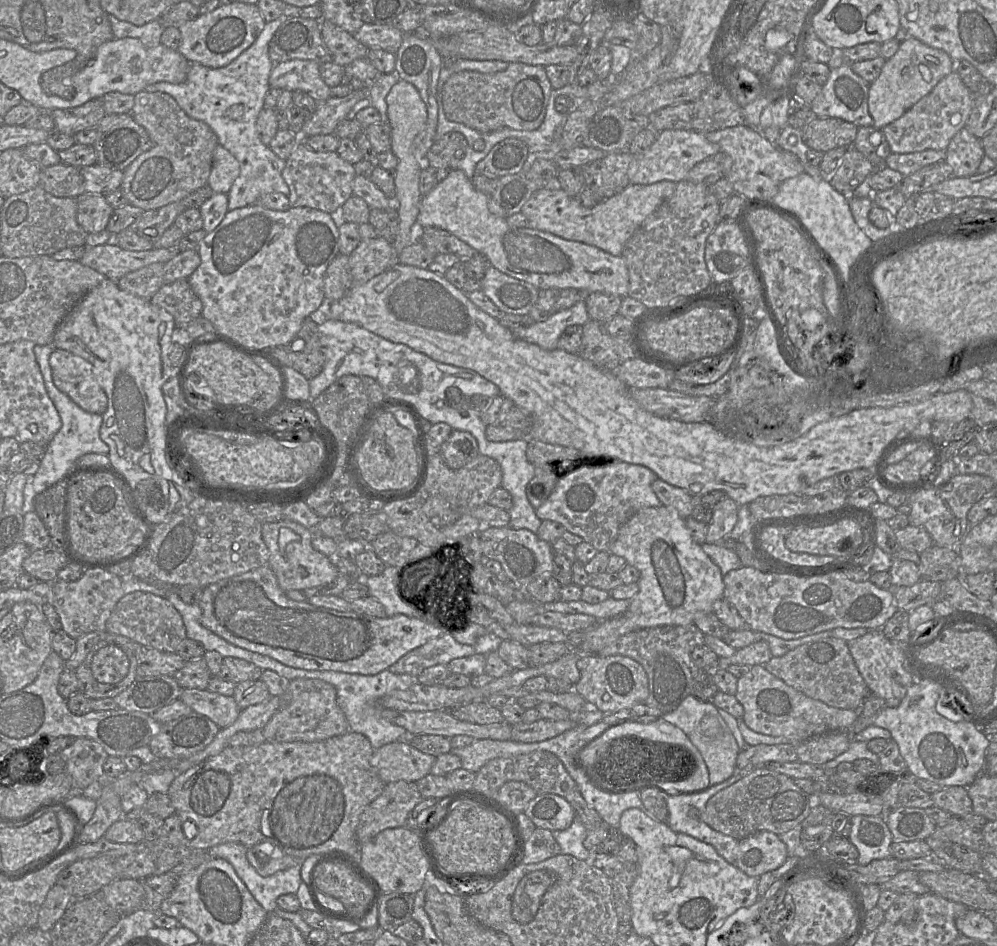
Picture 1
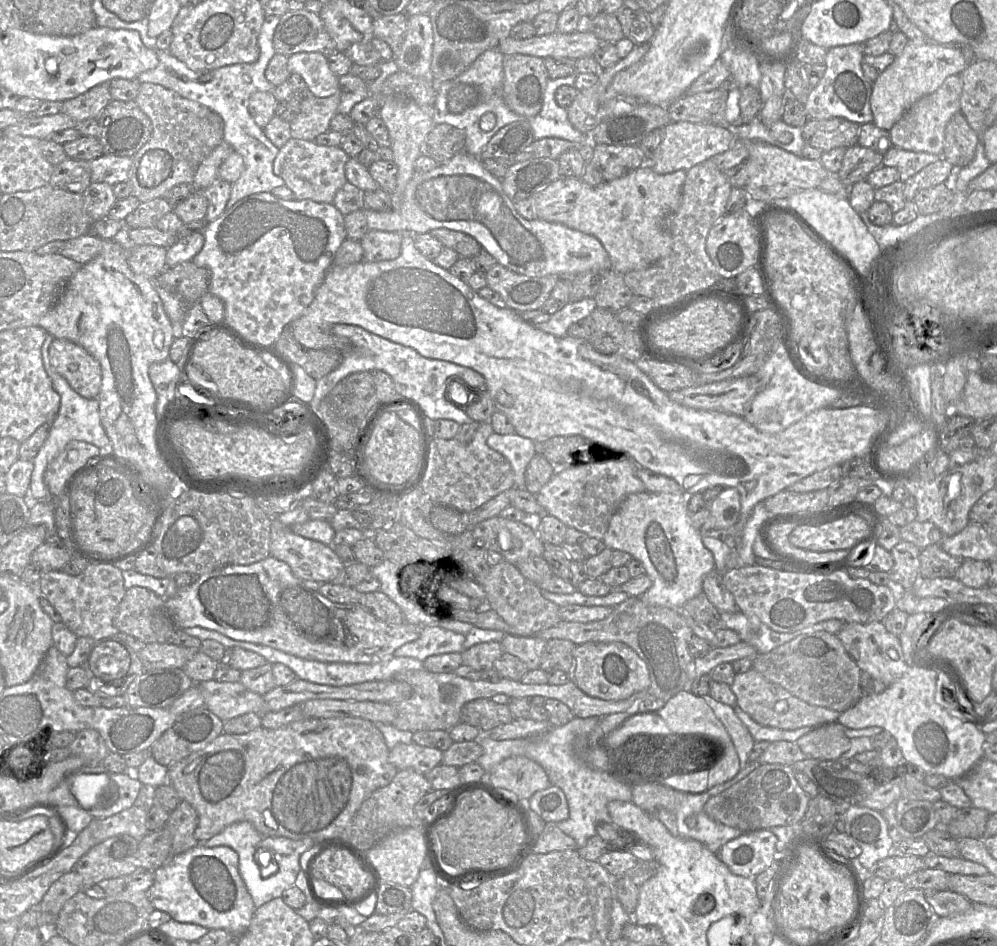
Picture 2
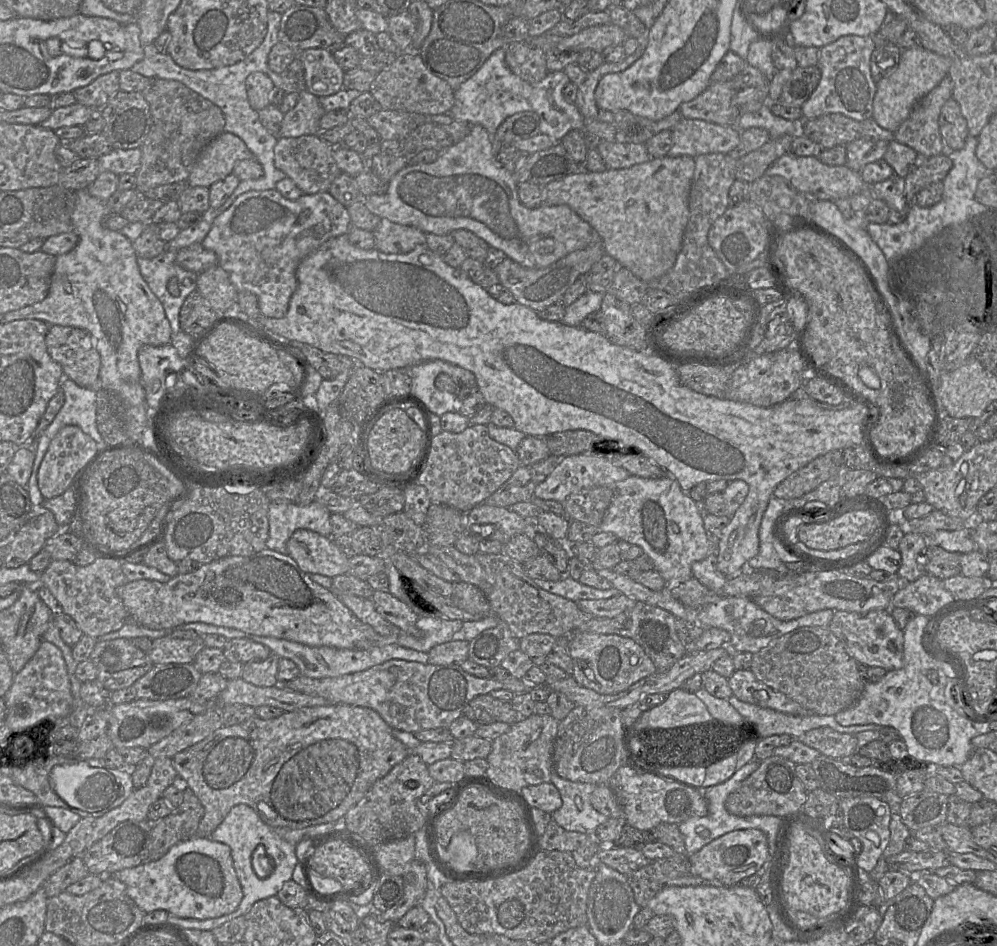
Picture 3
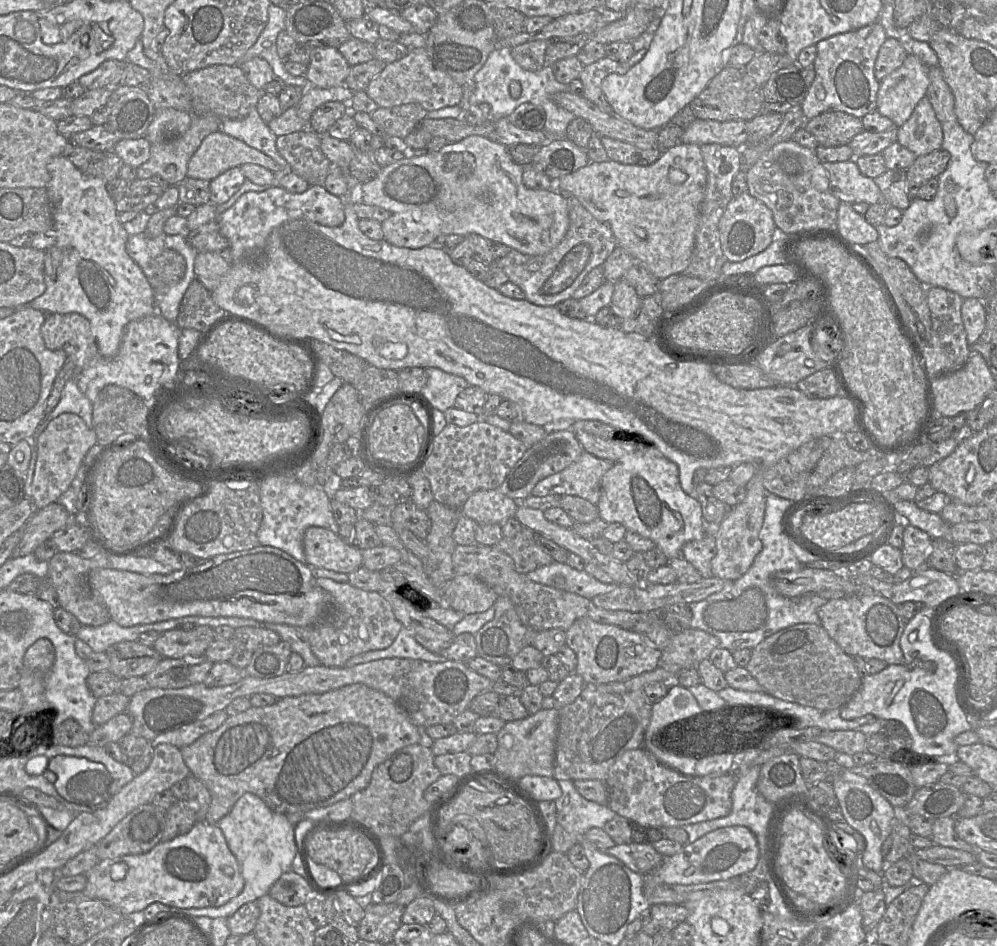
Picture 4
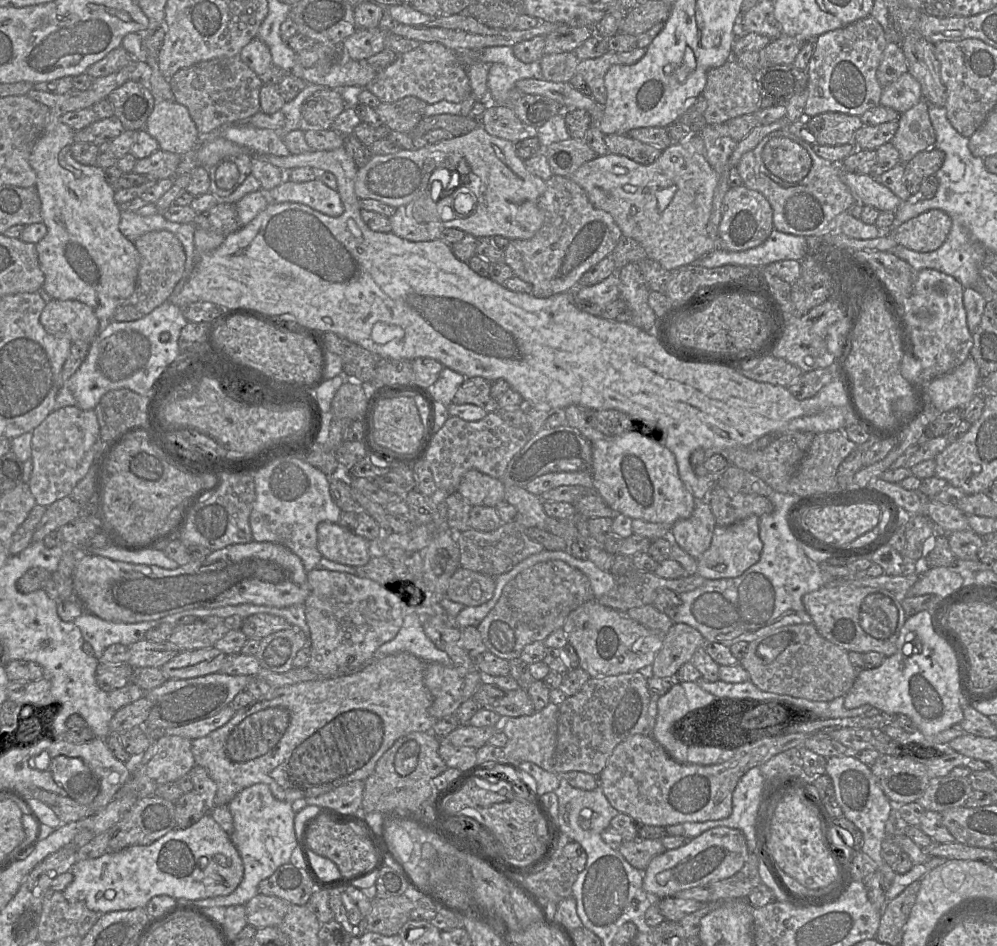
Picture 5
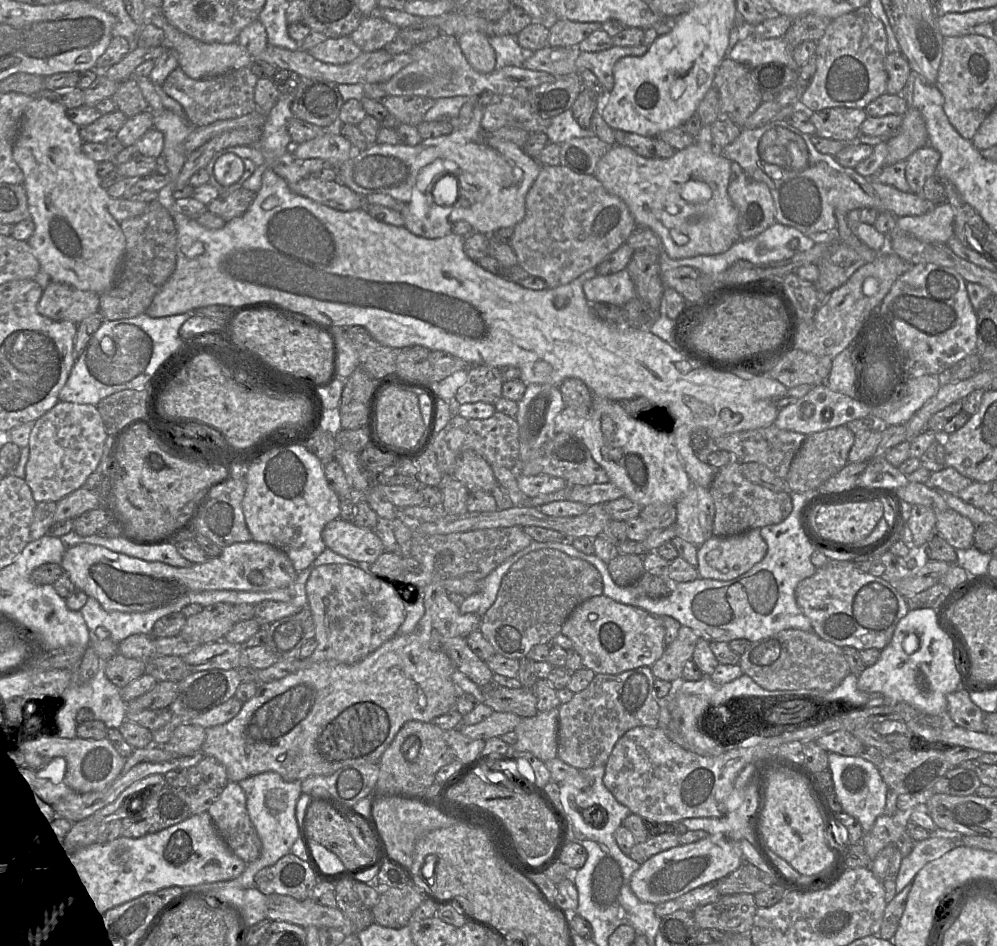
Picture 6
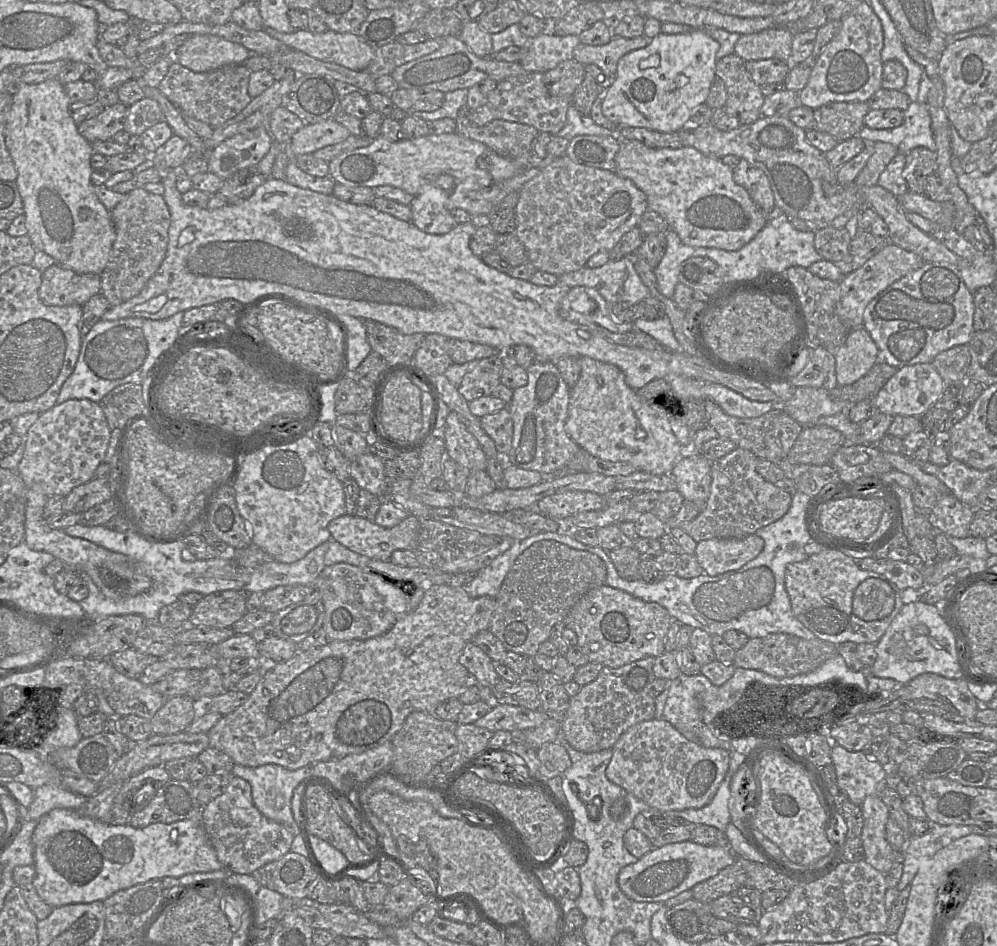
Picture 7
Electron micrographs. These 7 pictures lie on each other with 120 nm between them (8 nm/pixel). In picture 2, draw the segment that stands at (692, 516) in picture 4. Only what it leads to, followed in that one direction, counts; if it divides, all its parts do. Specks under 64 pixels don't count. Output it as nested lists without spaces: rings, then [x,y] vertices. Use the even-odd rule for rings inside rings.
[[[648,491],[631,494],[611,517],[605,533],[603,542],[607,548],[627,552],[643,564],[652,586],[640,598],[649,606],[681,610],[687,601],[703,592],[704,578],[715,569],[713,554],[703,545],[702,534],[691,523],[686,499],[685,493],[684,496]]]

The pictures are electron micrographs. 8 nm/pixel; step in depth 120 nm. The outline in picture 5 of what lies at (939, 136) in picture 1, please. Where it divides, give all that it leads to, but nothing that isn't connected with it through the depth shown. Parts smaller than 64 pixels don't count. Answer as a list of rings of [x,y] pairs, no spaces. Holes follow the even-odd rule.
[[[921,99],[900,114],[898,129],[891,140],[900,154],[900,163],[907,163],[918,153],[935,145],[936,134],[929,117],[928,105]]]

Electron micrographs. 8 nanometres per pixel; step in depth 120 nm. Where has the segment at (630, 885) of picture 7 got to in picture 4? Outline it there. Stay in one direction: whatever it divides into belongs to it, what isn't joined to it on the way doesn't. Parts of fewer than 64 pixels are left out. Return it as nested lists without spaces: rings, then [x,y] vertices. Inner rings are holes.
[[[728,826],[711,831],[683,849],[664,859],[656,869],[656,876],[666,884],[690,885],[719,880],[749,872],[755,868],[760,856],[755,835],[744,826]]]

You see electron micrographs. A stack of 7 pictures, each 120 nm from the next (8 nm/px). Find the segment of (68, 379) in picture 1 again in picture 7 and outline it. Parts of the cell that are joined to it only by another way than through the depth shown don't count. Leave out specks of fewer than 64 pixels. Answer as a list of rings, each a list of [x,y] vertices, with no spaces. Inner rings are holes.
[[[53,264],[42,273],[39,297],[44,304],[50,306],[83,306],[92,296],[100,292],[100,275],[78,274]]]

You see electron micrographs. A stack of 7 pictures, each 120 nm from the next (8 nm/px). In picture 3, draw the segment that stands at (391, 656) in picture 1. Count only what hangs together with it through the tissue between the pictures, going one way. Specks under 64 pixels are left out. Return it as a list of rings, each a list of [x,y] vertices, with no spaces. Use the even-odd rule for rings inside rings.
[[[265,548],[264,550],[251,554],[249,556],[226,556],[213,560],[206,564],[200,564],[199,568],[196,569],[195,571],[187,574],[177,574],[171,577],[171,579],[165,583],[156,580],[146,580],[146,579],[127,581],[125,584],[117,588],[117,595],[122,600],[130,619],[135,621],[137,624],[149,629],[158,629],[158,630],[173,629],[181,624],[186,624],[191,622],[202,622],[216,626],[235,628],[245,633],[249,633],[257,636],[286,639],[312,647],[328,646],[337,649],[352,649],[352,650],[370,649],[378,645],[383,645],[383,643],[385,643],[386,640],[391,640],[391,639],[383,638],[380,634],[378,634],[373,629],[373,627],[359,620],[354,615],[354,613],[342,603],[339,597],[337,597],[330,589],[324,588],[320,584],[313,581],[309,577],[309,575],[306,572],[304,572],[299,567],[299,565],[295,562],[295,560],[292,557],[290,557],[288,554],[282,554],[280,552],[268,548]]]

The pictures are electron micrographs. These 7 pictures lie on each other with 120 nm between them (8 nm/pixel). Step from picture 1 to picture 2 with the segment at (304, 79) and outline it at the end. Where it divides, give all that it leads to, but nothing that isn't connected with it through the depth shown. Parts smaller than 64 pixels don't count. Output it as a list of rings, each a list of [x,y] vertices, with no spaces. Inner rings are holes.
[[[301,52],[288,57],[289,73],[299,74],[312,95],[319,98],[333,96],[340,91],[339,77],[329,67],[328,58],[317,52]]]

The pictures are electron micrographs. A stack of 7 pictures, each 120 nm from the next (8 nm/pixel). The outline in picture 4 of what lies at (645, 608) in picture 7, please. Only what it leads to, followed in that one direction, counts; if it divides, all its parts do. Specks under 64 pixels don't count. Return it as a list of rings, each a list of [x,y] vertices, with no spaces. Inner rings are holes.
[[[586,617],[577,619],[566,631],[566,644],[576,655],[575,673],[583,678],[585,684],[624,681],[644,672],[653,671],[659,666],[659,659],[662,654],[660,649],[639,633],[616,625],[598,623]]]

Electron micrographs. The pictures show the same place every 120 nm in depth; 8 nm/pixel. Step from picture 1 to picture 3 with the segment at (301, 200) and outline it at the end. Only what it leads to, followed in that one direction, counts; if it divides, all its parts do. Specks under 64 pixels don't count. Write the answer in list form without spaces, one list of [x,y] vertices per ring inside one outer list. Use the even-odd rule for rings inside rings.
[[[319,133],[299,137],[280,137],[274,148],[275,166],[283,171],[303,194],[328,192],[331,183],[341,173],[333,157],[334,147],[325,141]]]

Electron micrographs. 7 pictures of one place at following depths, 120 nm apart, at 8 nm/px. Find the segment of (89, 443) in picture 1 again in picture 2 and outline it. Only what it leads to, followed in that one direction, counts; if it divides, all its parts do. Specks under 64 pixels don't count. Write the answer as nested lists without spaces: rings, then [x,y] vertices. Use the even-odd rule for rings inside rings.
[[[51,334],[46,338],[41,347],[43,365],[46,373],[50,377],[54,389],[60,395],[60,408],[51,423],[48,436],[33,459],[33,471],[30,480],[30,486],[25,498],[26,503],[31,509],[39,501],[51,501],[53,497],[46,486],[43,476],[48,464],[64,449],[64,447],[72,440],[84,441],[93,444],[99,448],[107,446],[111,443],[100,422],[98,398],[86,399],[75,392],[64,377],[62,377],[52,366],[49,359],[49,347],[54,337]]]

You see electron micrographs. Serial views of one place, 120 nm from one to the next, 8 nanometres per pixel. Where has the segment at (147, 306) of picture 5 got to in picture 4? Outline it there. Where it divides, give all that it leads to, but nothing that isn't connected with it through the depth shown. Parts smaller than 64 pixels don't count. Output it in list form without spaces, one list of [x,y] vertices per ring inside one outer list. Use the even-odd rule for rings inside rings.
[[[165,249],[152,261],[154,276],[150,278],[150,285],[156,297],[156,311],[159,298],[178,283],[186,271],[185,258],[174,249]]]

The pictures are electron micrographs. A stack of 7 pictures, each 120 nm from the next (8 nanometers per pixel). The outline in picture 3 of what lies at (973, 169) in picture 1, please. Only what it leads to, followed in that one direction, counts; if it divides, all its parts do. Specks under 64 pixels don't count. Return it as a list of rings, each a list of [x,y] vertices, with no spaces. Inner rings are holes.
[[[953,97],[948,99],[941,109],[939,127],[944,146],[942,154],[949,156],[953,151],[964,147],[969,135],[967,121]]]

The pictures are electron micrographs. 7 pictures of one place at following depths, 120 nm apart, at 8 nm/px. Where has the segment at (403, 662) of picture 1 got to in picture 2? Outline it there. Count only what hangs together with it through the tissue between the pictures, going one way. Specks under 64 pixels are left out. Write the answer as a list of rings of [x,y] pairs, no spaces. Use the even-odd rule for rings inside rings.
[[[424,626],[418,639],[395,650],[394,656],[411,657],[422,662],[432,655],[464,651],[465,636],[439,626]]]

